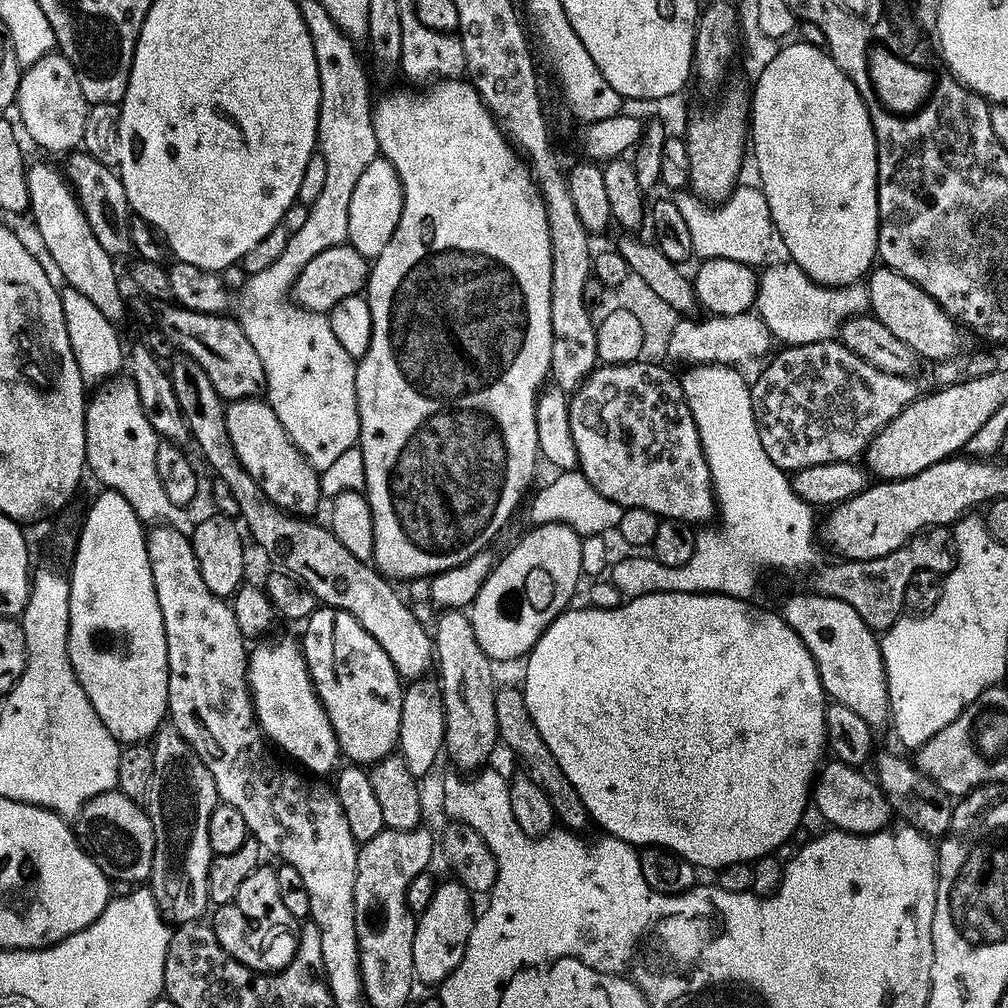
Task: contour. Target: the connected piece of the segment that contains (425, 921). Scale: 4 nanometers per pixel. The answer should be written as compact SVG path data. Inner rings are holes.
M459 882L442 883L435 889L428 908L419 913L414 934L414 970L419 983L439 986L462 966L462 958L468 949L468 939L477 917L472 916L473 897Z

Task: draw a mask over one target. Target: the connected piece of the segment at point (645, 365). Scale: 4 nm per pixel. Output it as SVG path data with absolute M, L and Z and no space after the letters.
M647 360L637 361L635 364L605 365L596 369L583 384L573 393L570 400L570 429L576 444L579 456L579 469L592 486L613 505L621 509L640 508L646 509L660 519L678 520L685 524L699 526L713 520L718 514L718 505L715 492L712 486L712 475L709 464L706 462L704 447L700 440L700 431L697 430L697 423L694 422L692 411L689 408L687 393L684 390L683 381L674 376L662 366L650 364Z

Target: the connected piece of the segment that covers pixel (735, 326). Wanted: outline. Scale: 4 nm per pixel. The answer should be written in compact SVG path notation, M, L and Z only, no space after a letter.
M756 314L706 319L708 320L702 324L695 324L692 318L681 319L666 349L667 355L672 355L678 363L684 364L683 366L701 364L745 366L744 364L750 363L751 360L760 360L773 351L771 348L774 345L774 339L771 331Z

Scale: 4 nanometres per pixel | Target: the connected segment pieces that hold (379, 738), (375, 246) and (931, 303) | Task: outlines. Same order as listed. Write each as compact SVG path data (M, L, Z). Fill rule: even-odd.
M317 607L306 622L302 651L315 692L333 724L340 751L356 766L375 766L397 751L406 684L386 650L341 609Z
M377 158L373 164L366 166L366 174L358 178L358 187L354 190L354 198L350 198L350 230L348 243L358 254L375 258L390 246L390 238L394 238L394 230L398 230L398 222L404 209L404 191L402 182L389 160Z
M880 266L871 273L866 285L872 299L871 315L879 319L894 338L902 338L906 346L913 348L917 357L941 362L961 355L961 329L956 321L926 290L910 282L910 278L902 278L902 274Z

